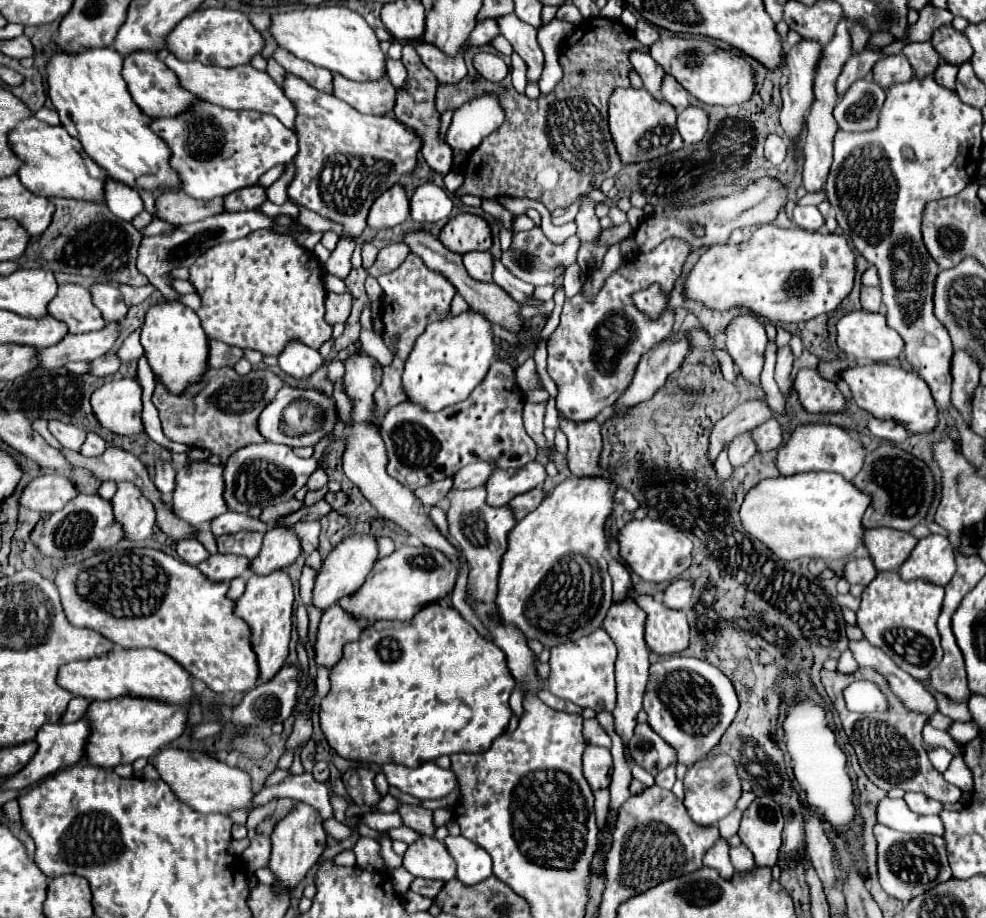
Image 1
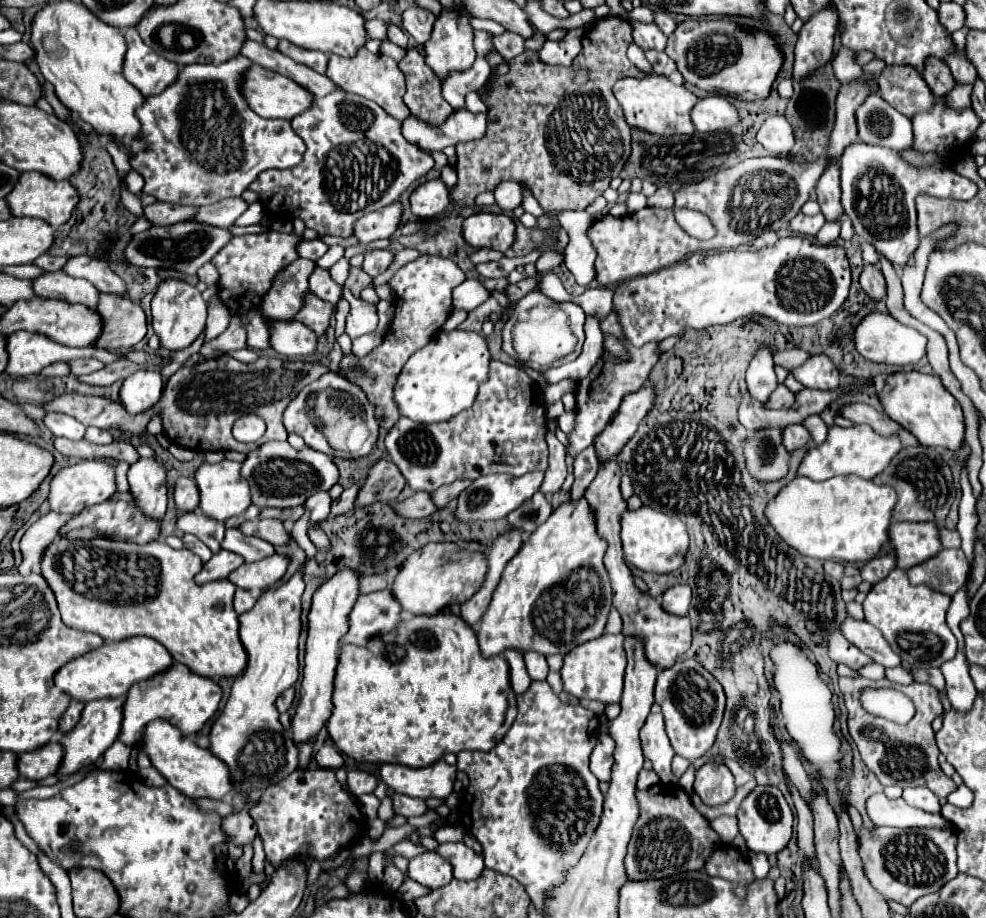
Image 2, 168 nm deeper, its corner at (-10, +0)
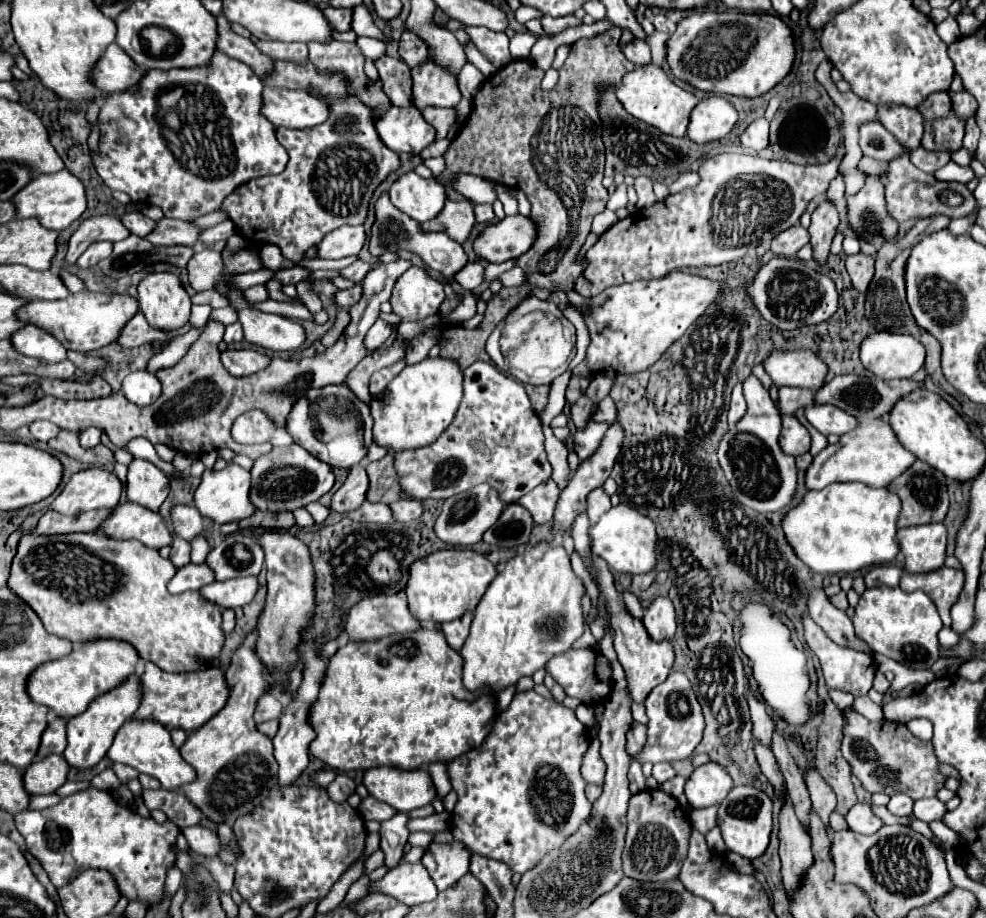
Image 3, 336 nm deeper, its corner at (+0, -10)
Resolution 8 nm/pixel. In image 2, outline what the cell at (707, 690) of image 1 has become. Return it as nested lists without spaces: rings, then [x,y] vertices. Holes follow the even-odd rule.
[[[677,660],[667,670],[661,670],[655,684],[655,702],[661,706],[665,716],[665,730],[673,750],[689,762],[699,760],[715,744],[717,730],[725,714],[727,696],[719,680],[703,668],[697,660]]]

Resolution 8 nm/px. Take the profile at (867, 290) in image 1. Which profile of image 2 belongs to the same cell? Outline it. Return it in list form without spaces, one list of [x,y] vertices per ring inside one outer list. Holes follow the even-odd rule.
[[[865,266],[859,282],[869,298],[873,298],[873,300],[885,298],[885,278],[877,266]]]

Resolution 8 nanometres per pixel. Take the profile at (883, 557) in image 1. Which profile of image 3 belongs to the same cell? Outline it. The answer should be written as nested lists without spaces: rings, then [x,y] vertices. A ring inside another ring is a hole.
[[[943,524],[901,528],[897,538],[907,572],[933,572],[943,566],[947,550],[947,528]]]

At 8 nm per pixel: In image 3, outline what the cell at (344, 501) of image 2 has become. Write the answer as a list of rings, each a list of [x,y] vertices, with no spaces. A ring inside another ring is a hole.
[[[357,464],[349,470],[347,480],[343,482],[343,486],[333,494],[331,498],[331,508],[339,514],[345,514],[349,510],[357,510],[365,498],[367,498],[367,490],[369,490],[369,478],[365,468],[361,468],[363,464]]]

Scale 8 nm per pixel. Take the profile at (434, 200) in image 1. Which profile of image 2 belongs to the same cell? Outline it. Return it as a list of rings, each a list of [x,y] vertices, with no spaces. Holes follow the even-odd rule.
[[[441,180],[421,184],[411,194],[411,212],[417,218],[433,218],[441,214],[449,204],[449,188]]]

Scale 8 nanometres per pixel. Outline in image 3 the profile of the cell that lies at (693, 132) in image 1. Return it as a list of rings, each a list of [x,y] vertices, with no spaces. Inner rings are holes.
[[[709,96],[693,108],[687,136],[697,144],[713,142],[727,136],[735,122],[737,122],[735,106],[723,96]]]

